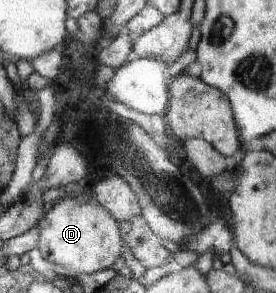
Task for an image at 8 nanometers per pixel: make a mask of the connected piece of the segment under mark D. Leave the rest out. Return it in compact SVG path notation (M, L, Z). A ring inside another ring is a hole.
M66 197L53 206L47 206L46 213L38 221L40 239L36 248L44 259L60 265L69 276L79 277L113 268L124 245L114 219L95 200L78 203L75 198Z

